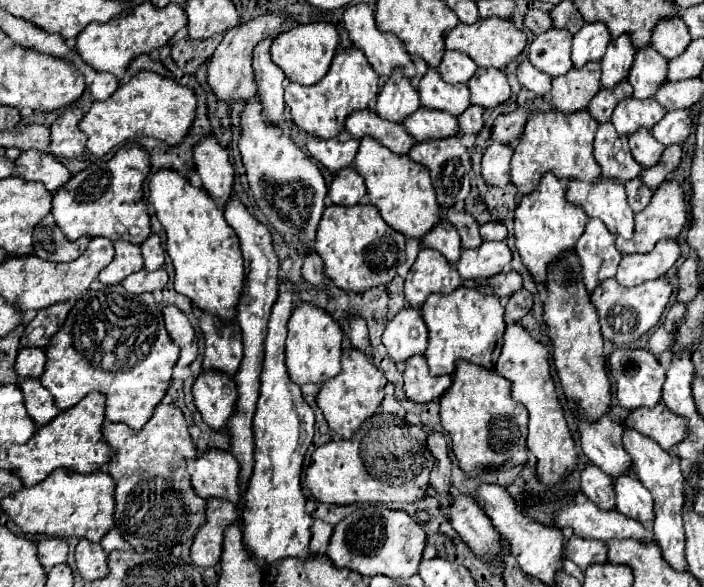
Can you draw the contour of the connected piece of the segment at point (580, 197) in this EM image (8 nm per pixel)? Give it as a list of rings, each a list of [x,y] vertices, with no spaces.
[[[600,178],[594,184],[570,180],[566,188],[570,204],[580,206],[588,218],[598,218],[614,236],[632,238],[634,234],[634,212],[628,208],[626,192],[616,180]]]

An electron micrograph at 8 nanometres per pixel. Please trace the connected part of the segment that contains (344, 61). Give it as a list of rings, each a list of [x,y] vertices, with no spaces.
[[[348,48],[336,52],[334,62],[322,82],[314,86],[300,86],[292,82],[284,92],[284,100],[286,106],[290,108],[292,122],[300,130],[316,138],[330,140],[344,130],[346,118],[352,112],[368,108],[368,104],[378,96],[378,92],[380,92],[380,76],[372,72],[372,66],[368,64],[368,60],[364,60],[364,54],[358,48]]]

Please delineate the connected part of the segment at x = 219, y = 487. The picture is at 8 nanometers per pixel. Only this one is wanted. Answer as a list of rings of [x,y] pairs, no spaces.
[[[208,450],[204,456],[188,460],[186,470],[200,498],[222,498],[232,504],[240,502],[240,464],[230,452]]]

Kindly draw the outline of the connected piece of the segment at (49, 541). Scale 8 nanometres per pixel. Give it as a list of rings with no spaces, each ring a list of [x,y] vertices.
[[[46,538],[38,542],[38,558],[46,570],[64,564],[68,556],[68,542],[64,538]]]

